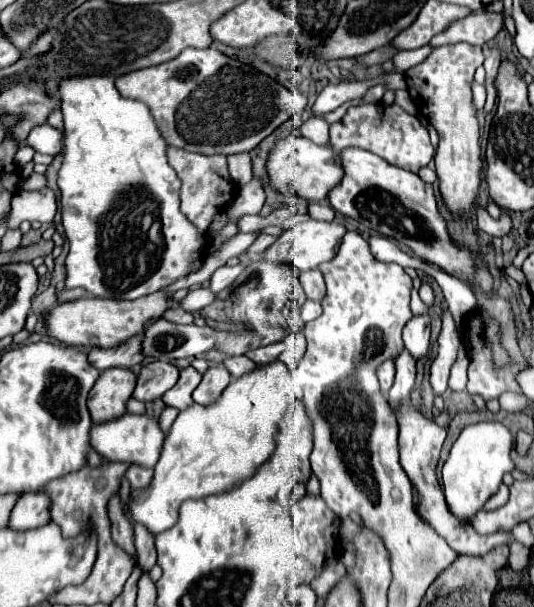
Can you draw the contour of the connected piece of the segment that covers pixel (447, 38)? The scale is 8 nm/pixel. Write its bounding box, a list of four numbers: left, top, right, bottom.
[430,10,510,46]

